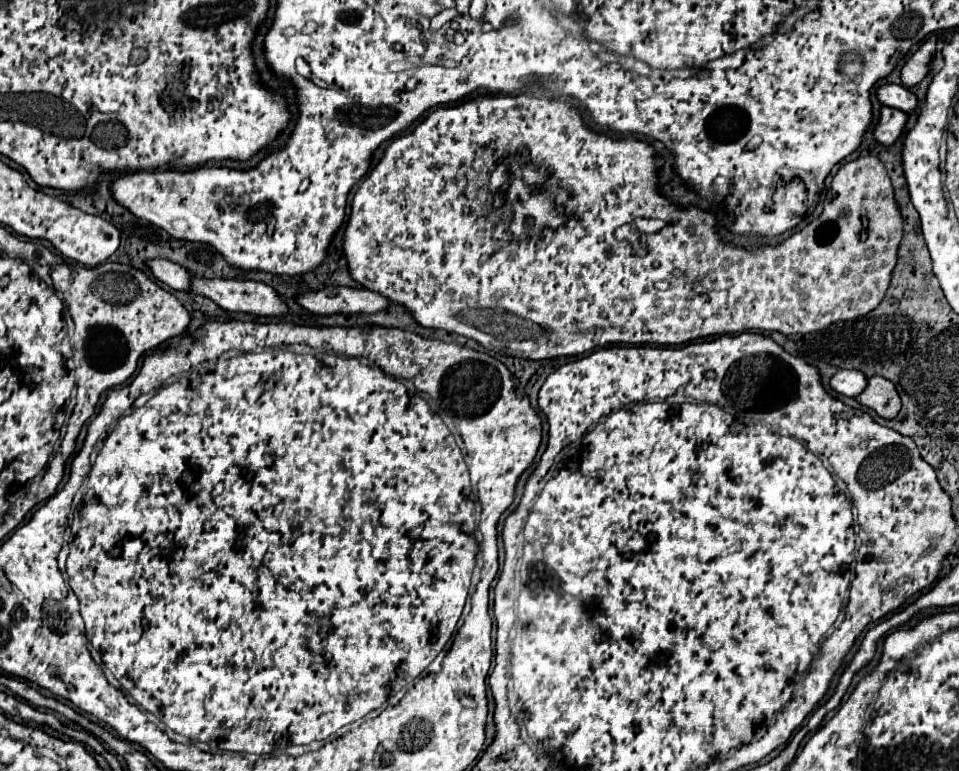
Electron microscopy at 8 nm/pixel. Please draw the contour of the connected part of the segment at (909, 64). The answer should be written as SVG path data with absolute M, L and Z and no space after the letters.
M930 35L920 47L918 51L904 63L902 71L900 71L900 79L904 85L912 87L916 83L920 83L924 79L924 75L930 71L930 63L936 51L936 37Z

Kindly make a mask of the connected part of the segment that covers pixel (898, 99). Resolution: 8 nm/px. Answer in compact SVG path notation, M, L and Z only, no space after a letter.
M888 83L888 85L880 85L876 89L876 97L882 105L888 105L888 107L894 107L894 109L900 109L904 113L912 111L916 107L916 97L902 85L894 85L894 83Z

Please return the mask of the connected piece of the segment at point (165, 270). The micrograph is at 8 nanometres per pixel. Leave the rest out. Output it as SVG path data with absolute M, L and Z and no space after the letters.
M150 259L146 261L146 265L150 267L152 275L166 283L168 287L172 289L178 289L178 291L188 291L190 289L190 273L180 267L178 263L172 263L168 259Z

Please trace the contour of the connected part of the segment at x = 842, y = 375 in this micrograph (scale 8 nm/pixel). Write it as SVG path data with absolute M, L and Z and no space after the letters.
M838 371L832 379L830 379L830 387L832 391L840 393L840 395L848 395L848 397L856 397L858 393L862 393L862 389L866 387L866 375L858 373L858 371Z

